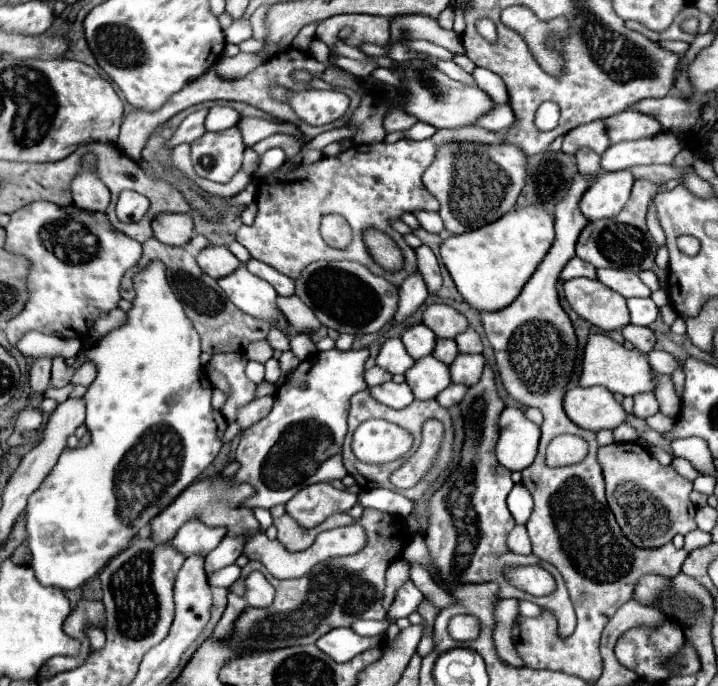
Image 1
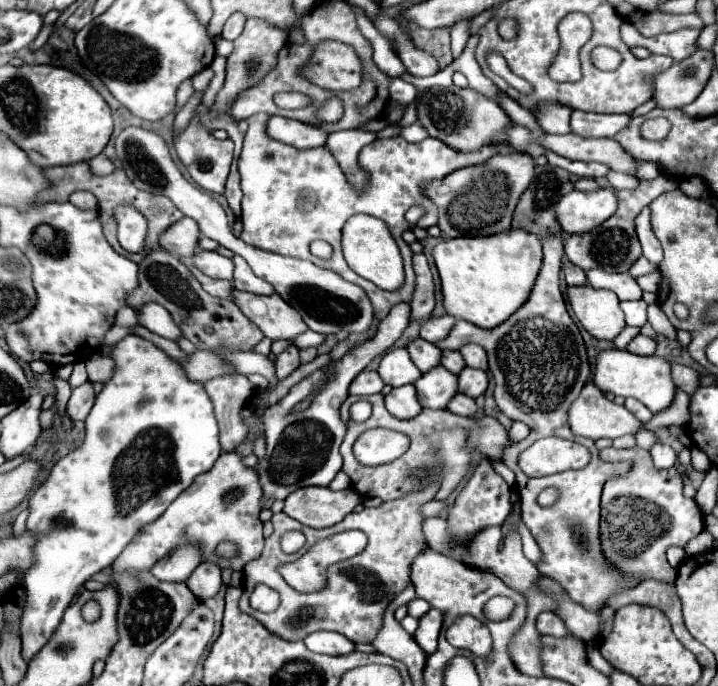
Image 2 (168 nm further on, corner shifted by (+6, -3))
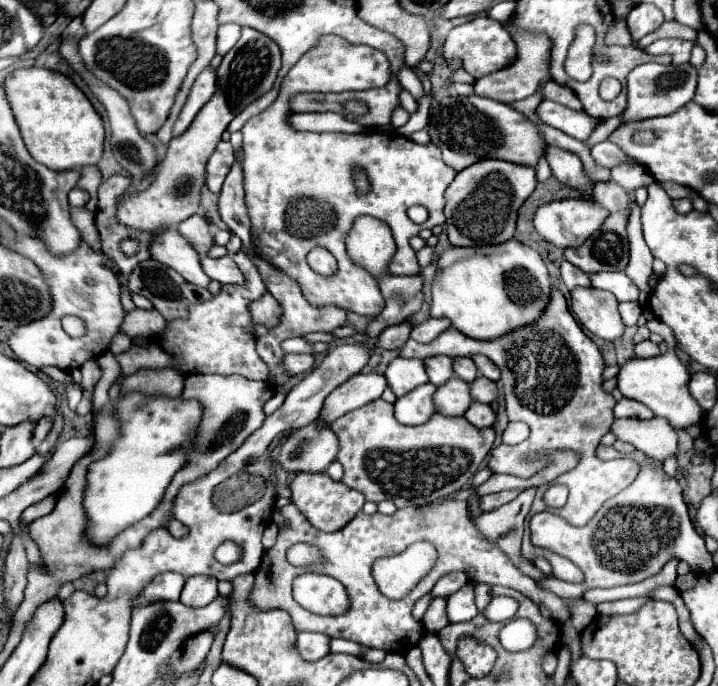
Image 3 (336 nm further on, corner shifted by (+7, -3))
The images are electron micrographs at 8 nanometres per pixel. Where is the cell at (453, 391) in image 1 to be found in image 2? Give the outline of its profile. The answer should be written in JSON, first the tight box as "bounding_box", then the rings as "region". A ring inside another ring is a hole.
{"bounding_box":[448,393,478,417],"region":[[[462,393],[454,395],[454,399],[450,399],[450,403],[448,403],[448,411],[456,413],[456,415],[464,415],[464,417],[474,415],[476,409],[478,409],[476,401],[470,399],[468,395],[462,395]]]}

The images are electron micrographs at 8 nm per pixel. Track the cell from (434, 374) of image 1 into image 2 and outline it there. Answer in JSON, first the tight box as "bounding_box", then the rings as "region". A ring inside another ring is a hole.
{"bounding_box":[414,365,458,409],"region":[[[442,365],[434,367],[434,371],[422,373],[422,377],[414,383],[416,393],[418,393],[418,401],[422,403],[422,407],[446,409],[448,401],[458,391],[456,379],[458,377],[450,371],[446,371]]]}

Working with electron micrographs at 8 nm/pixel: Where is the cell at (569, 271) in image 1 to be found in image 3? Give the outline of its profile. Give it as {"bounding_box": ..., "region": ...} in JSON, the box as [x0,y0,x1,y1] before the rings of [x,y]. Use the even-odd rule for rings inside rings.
{"bounding_box":[561,261,591,291],"region":[[[569,261],[561,263],[561,277],[569,291],[573,291],[575,287],[591,287],[589,275],[585,271],[581,271],[579,267],[573,267]]]}

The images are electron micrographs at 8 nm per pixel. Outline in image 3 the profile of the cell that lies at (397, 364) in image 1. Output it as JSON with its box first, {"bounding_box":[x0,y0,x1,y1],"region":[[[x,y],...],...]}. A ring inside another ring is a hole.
{"bounding_box":[385,357,429,397],"region":[[[395,357],[389,363],[385,377],[397,397],[403,397],[409,391],[413,391],[415,387],[425,385],[429,381],[425,367],[419,359],[401,359],[401,357]]]}

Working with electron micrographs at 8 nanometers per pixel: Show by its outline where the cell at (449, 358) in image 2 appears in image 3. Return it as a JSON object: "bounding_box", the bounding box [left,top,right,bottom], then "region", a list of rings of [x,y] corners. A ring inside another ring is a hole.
{"bounding_box":[453,357,477,383],"region":[[[469,357],[453,359],[453,369],[455,369],[455,375],[467,383],[473,383],[477,379],[477,367]]]}

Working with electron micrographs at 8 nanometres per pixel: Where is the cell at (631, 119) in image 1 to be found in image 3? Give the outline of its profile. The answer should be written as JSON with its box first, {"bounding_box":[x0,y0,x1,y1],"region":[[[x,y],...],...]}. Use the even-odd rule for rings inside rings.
{"bounding_box":[535,101,597,141],"region":[[[541,101],[537,105],[535,113],[541,119],[541,123],[551,125],[551,127],[555,127],[555,129],[559,129],[559,131],[563,131],[569,137],[575,137],[579,141],[585,141],[597,125],[597,119],[589,117],[587,113],[573,111],[573,109],[559,105],[555,101]]]}

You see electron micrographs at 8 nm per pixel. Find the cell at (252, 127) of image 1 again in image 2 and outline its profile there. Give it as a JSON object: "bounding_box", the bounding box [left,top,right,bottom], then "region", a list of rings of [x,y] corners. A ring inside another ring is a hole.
{"bounding_box":[266,117,326,149],"region":[[[270,117],[266,123],[266,133],[286,145],[292,145],[296,149],[314,149],[322,147],[326,143],[326,133],[320,131],[318,127],[298,123],[294,119],[286,117]]]}

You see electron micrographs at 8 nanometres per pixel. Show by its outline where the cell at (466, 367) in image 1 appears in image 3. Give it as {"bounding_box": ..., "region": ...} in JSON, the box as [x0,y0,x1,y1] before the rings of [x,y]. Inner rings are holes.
{"bounding_box":[471,377,497,403],"region":[[[477,377],[471,383],[471,397],[479,403],[493,403],[497,399],[497,385],[495,381],[487,381],[485,377]]]}

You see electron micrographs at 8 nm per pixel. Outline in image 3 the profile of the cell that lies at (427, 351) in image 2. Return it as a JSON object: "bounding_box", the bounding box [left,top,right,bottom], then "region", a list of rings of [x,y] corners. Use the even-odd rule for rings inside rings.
{"bounding_box":[425,357,453,385],"region":[[[429,357],[425,359],[425,369],[429,375],[429,381],[433,385],[443,385],[453,377],[453,359],[449,357]]]}

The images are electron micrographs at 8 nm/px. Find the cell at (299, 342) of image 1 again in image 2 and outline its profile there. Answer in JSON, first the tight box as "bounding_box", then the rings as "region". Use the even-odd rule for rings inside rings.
{"bounding_box":[294,331,326,349],"region":[[[306,331],[304,335],[298,335],[298,337],[294,339],[294,345],[296,345],[298,349],[316,347],[316,345],[320,345],[320,343],[324,341],[324,337],[326,337],[326,335],[320,335],[320,333],[316,333],[316,331]]]}

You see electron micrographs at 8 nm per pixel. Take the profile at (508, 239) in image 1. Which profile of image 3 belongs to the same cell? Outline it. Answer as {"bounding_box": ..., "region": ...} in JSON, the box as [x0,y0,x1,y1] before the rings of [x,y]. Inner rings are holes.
{"bounding_box":[431,239,551,341],"region":[[[511,239],[501,245],[485,245],[485,247],[451,247],[441,253],[437,263],[437,275],[433,281],[433,299],[431,299],[431,317],[445,317],[451,325],[463,335],[477,341],[493,341],[517,327],[525,327],[535,323],[551,299],[551,277],[547,267],[531,247]]]}

